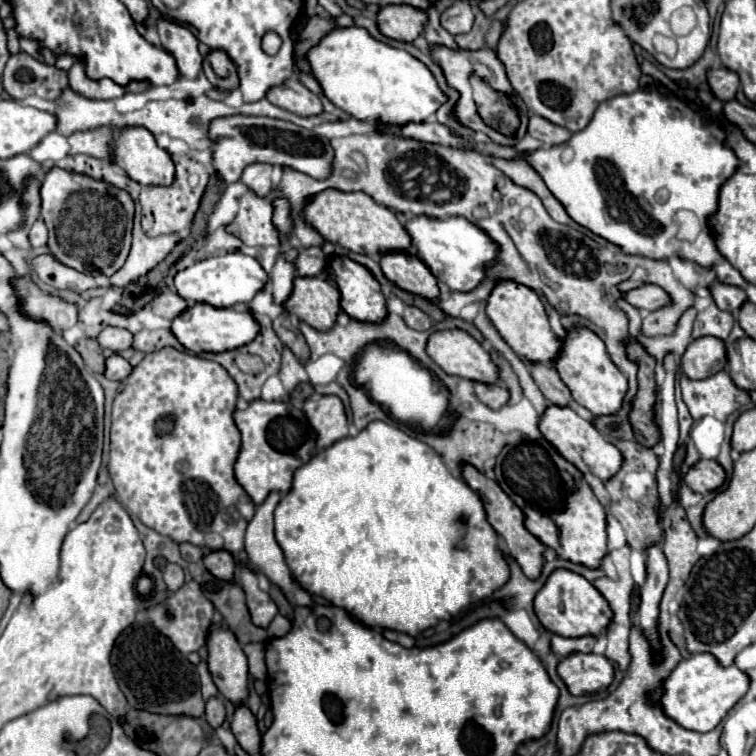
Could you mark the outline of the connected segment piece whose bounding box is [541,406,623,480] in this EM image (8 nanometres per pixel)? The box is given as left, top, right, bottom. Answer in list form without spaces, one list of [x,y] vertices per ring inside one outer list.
[[[549,406],[547,412],[541,416],[541,432],[559,450],[559,454],[565,460],[569,460],[573,466],[577,466],[583,474],[591,472],[599,480],[611,480],[621,470],[623,454],[619,452],[619,448],[613,442],[605,440],[603,434],[591,422],[583,420],[569,406],[567,408]]]

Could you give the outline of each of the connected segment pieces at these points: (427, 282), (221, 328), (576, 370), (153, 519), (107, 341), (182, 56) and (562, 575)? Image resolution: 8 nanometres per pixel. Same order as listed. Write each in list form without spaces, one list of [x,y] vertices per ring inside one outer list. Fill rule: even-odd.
[[[403,252],[385,254],[381,258],[381,268],[385,276],[401,290],[437,302],[439,296],[437,278],[415,254],[403,254]]]
[[[197,302],[173,320],[171,330],[187,350],[199,354],[199,352],[225,352],[225,350],[241,348],[241,346],[255,340],[261,326],[255,320],[251,310],[237,312],[237,310],[231,310],[231,308],[213,308],[209,304]]]
[[[575,328],[563,340],[563,350],[555,360],[555,368],[561,380],[569,386],[577,404],[585,406],[593,416],[619,414],[623,398],[627,394],[627,378],[611,362],[603,340],[587,328]]]
[[[161,348],[145,354],[113,402],[109,474],[121,504],[145,526],[171,538],[175,544],[191,542],[207,552],[231,552],[241,566],[239,586],[245,590],[251,620],[255,626],[267,628],[277,614],[277,606],[271,596],[259,588],[259,576],[251,570],[243,548],[245,528],[255,514],[255,504],[235,480],[233,472],[233,464],[241,450],[241,432],[233,422],[237,396],[235,380],[213,360],[179,352],[175,348]]]
[[[105,328],[99,334],[97,342],[101,344],[101,348],[121,352],[121,350],[133,348],[133,334],[129,330],[123,330],[123,328]]]
[[[165,18],[157,22],[157,32],[159,32],[163,48],[177,62],[179,78],[195,80],[203,72],[201,68],[203,56],[197,50],[197,38],[193,36],[193,32],[187,26],[177,24],[173,20],[165,20]]]
[[[555,570],[541,592],[535,596],[535,614],[541,624],[559,636],[579,638],[579,636],[599,636],[613,622],[613,610],[601,592],[585,580],[581,574],[571,570]]]

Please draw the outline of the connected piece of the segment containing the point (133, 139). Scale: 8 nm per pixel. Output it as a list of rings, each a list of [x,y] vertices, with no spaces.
[[[123,128],[115,140],[113,162],[139,184],[171,186],[175,180],[171,154],[157,146],[155,136],[147,128]]]

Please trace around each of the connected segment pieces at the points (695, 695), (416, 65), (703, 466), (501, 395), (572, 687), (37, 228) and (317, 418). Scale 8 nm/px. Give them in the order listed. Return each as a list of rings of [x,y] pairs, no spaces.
[[[709,652],[693,654],[687,660],[681,660],[679,666],[673,670],[671,678],[665,680],[665,694],[663,694],[663,710],[671,716],[677,724],[687,730],[695,732],[709,732],[713,730],[723,716],[745,696],[749,690],[749,676],[739,670],[735,664],[721,666],[717,658]]]
[[[337,28],[329,32],[317,46],[307,52],[315,78],[325,96],[343,112],[371,124],[405,126],[409,122],[425,122],[433,116],[447,96],[439,88],[431,70],[411,56],[407,50],[393,48],[375,40],[365,28]]]
[[[699,460],[685,476],[685,482],[691,486],[693,492],[709,494],[715,492],[725,482],[725,478],[727,474],[717,460]]]
[[[477,382],[475,394],[491,410],[499,410],[501,406],[505,406],[509,402],[509,390],[503,386],[497,386],[497,384],[479,384]]]
[[[581,652],[563,658],[557,666],[557,672],[573,696],[595,694],[603,688],[609,688],[615,678],[615,668],[609,658]]]
[[[41,218],[33,224],[33,228],[29,232],[29,240],[31,240],[33,248],[39,248],[39,246],[47,244],[47,228],[45,228],[45,222]]]
[[[313,396],[305,400],[303,412],[319,436],[319,448],[327,448],[347,436],[347,414],[337,396]]]

